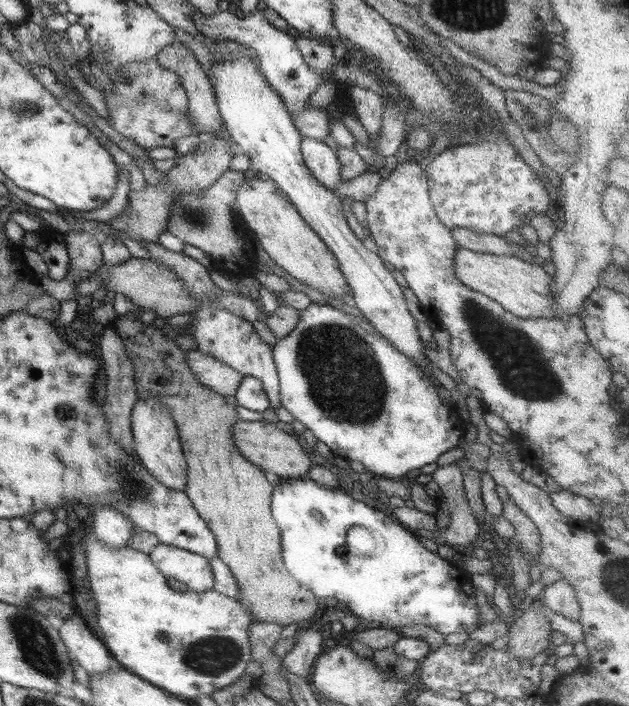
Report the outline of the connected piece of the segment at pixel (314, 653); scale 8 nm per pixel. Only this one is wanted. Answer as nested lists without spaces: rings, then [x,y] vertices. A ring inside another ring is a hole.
[[[313,628],[297,633],[294,648],[282,658],[288,673],[310,679],[316,657],[320,654],[322,635]]]

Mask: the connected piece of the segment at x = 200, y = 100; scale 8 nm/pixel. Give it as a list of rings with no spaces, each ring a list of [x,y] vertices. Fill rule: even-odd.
[[[176,40],[170,43],[166,48],[163,48],[155,57],[157,63],[166,70],[175,72],[180,79],[181,85],[184,87],[187,96],[187,114],[193,122],[193,129],[198,132],[210,132],[219,134],[223,132],[224,124],[219,113],[217,105],[215,88],[212,86],[212,80],[204,73],[200,67],[200,63],[196,59],[196,55],[192,50],[188,49],[187,45]]]

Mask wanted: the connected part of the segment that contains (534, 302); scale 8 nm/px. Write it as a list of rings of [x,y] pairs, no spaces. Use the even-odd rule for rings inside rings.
[[[458,245],[454,256],[454,269],[457,279],[462,283],[495,300],[502,308],[514,316],[524,319],[555,318],[555,300],[551,287],[552,277],[541,266],[525,262],[515,256],[496,256],[480,254]]]

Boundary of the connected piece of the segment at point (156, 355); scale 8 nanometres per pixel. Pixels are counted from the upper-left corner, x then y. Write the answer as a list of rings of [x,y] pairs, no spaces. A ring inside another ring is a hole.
[[[133,314],[117,315],[109,325],[124,341],[129,357],[133,362],[133,374],[137,386],[137,396],[156,397],[169,408],[179,432],[181,449],[188,466],[187,481],[183,490],[192,506],[206,521],[208,528],[215,534],[217,556],[230,568],[239,585],[237,600],[246,608],[253,621],[288,626],[311,620],[319,610],[319,598],[298,582],[285,567],[282,560],[281,532],[271,515],[271,496],[274,484],[271,484],[262,469],[256,467],[240,454],[231,435],[231,426],[240,418],[236,413],[238,406],[234,396],[224,396],[199,383],[196,375],[186,364],[185,351],[169,339],[162,330],[153,324],[144,324]]]

